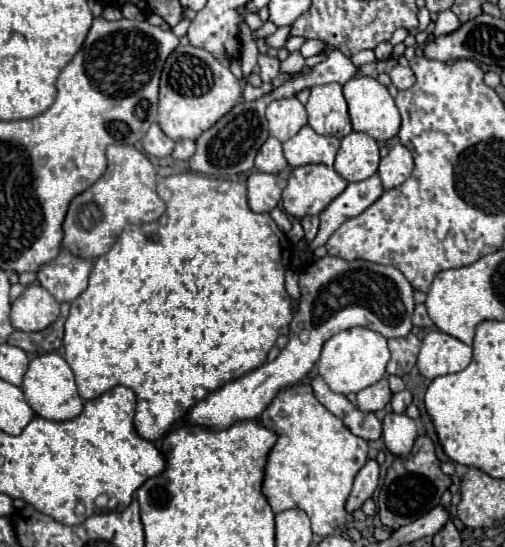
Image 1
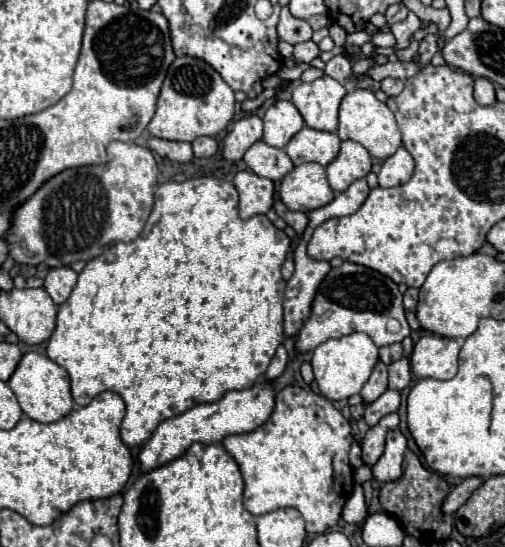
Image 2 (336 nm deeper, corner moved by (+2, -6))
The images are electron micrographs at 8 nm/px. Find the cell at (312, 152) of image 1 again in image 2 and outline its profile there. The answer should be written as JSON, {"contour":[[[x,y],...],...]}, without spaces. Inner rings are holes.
{"contour":[[[302,127],[286,145],[286,153],[294,165],[312,161],[326,167],[338,155],[340,143],[342,141],[336,133]]]}

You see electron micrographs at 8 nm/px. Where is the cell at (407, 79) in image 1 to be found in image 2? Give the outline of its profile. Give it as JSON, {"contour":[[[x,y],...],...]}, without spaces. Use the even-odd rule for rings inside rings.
{"contour":[[[384,79],[382,81],[382,91],[388,95],[388,97],[392,97],[392,95],[400,95],[400,91],[404,89],[404,83],[400,81],[400,79]]]}

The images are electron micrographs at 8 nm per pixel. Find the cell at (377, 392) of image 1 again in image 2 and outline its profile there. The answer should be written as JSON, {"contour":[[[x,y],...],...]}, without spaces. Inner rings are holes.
{"contour":[[[378,361],[370,379],[362,387],[360,395],[362,395],[364,403],[374,403],[374,399],[378,399],[386,389],[388,389],[388,367],[382,361]]]}

